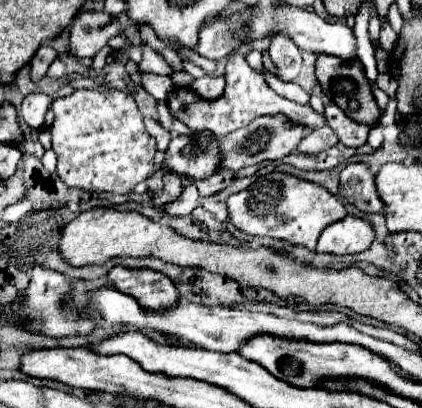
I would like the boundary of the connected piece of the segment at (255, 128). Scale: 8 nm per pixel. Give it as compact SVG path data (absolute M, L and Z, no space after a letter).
M281 114L279 116L261 116L261 118L253 120L249 126L243 126L241 130L227 134L225 138L219 138L219 142L221 142L221 168L229 168L229 170L237 172L239 168L259 164L265 160L281 160L297 148L297 144L301 142L301 138L307 132L309 130L305 126L297 126Z

